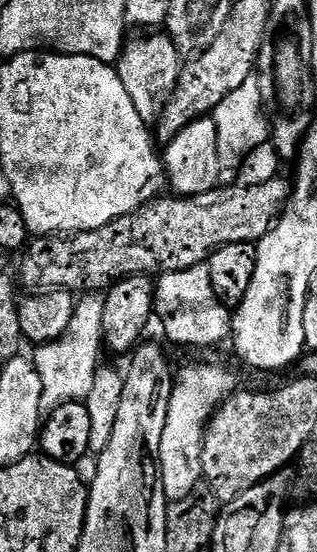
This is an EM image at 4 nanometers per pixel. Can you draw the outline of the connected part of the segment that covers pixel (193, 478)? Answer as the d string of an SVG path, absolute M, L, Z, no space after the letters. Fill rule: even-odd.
M186 365L177 370L168 419L164 419L164 435L160 435L160 463L167 502L184 499L203 484L202 438L206 436L206 426L223 401L238 388L237 379L222 365Z

